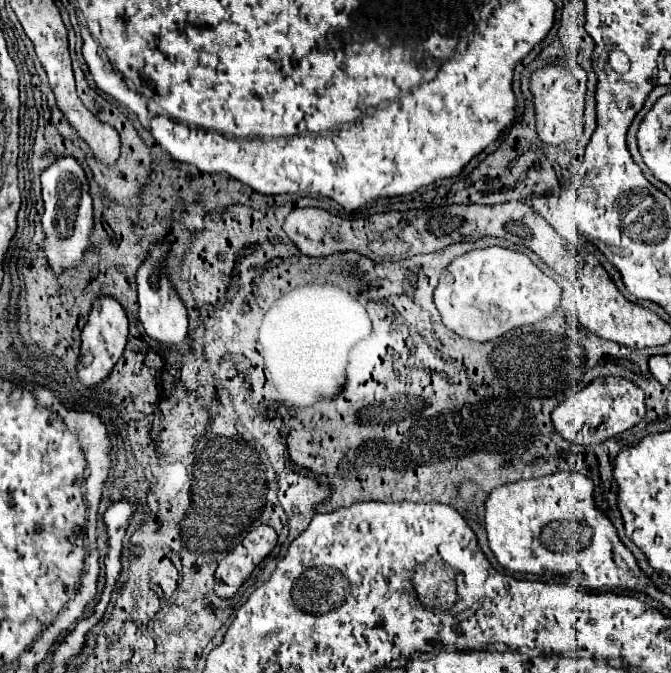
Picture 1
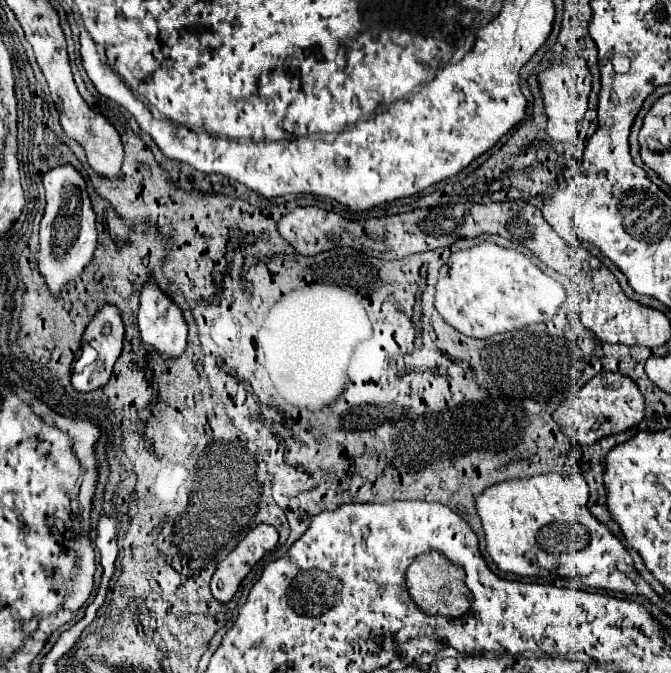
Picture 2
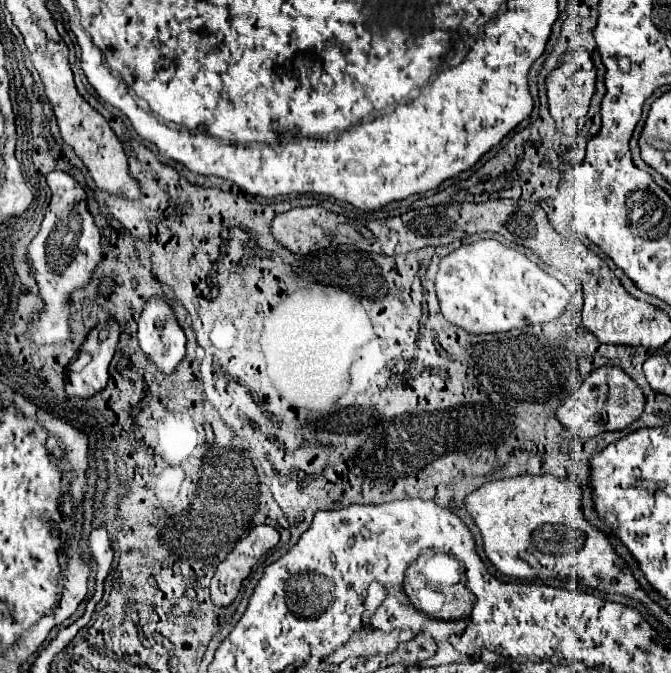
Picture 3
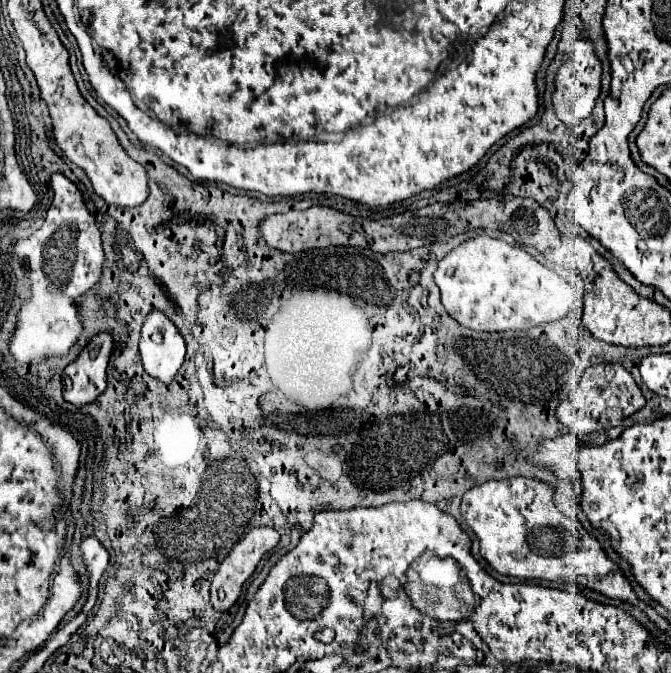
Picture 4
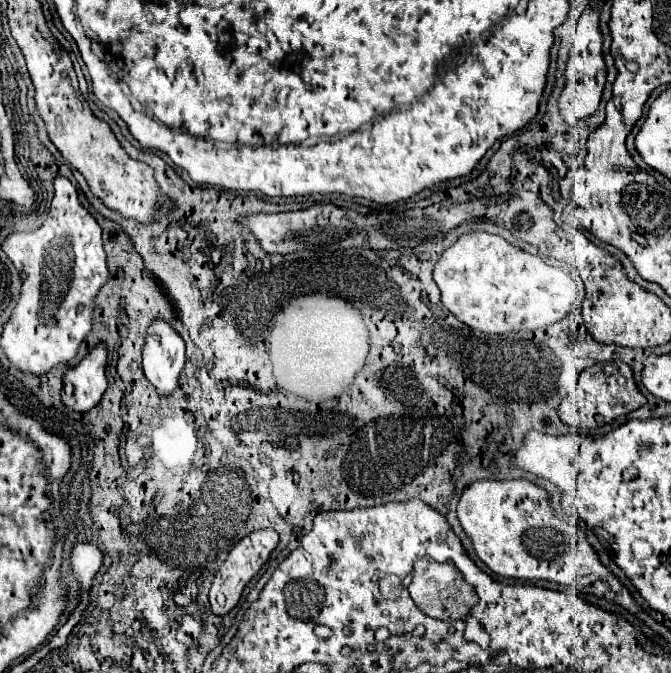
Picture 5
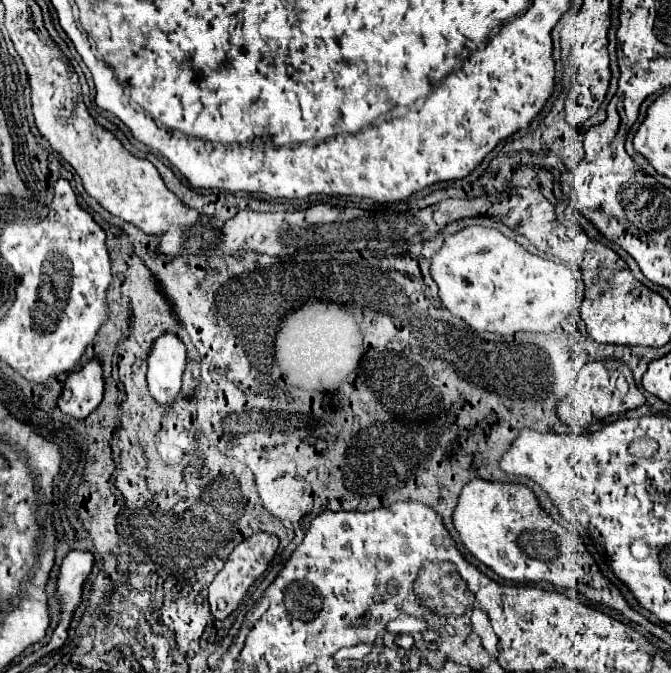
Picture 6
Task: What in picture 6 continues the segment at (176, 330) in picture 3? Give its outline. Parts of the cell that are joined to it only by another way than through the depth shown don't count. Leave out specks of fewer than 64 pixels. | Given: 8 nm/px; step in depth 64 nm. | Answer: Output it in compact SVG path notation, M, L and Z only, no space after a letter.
M162 334L148 356L148 390L160 406L172 406L182 386L186 348L176 334Z

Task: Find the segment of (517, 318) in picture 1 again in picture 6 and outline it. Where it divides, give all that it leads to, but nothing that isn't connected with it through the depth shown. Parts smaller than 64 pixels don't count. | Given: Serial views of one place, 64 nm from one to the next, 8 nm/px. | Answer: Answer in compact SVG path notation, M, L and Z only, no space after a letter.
M466 226L456 234L448 236L444 246L432 256L430 276L438 284L442 304L466 324L480 332L496 332L496 334L514 334L520 330L526 332L552 332L574 308L580 306L584 298L585 285L577 284L572 270L530 254L518 242L504 236L496 228L488 226Z

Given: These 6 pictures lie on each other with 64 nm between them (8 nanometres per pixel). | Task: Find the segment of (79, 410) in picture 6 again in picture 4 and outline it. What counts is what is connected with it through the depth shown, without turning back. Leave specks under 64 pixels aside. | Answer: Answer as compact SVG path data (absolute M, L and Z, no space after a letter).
M102 332L80 352L80 356L66 366L62 374L64 400L74 406L94 402L106 390L106 366L112 352L112 336Z

